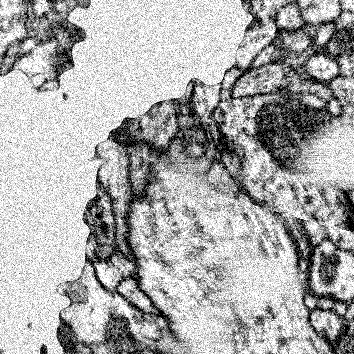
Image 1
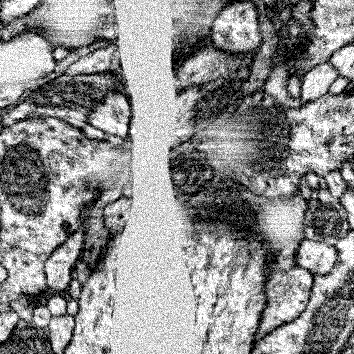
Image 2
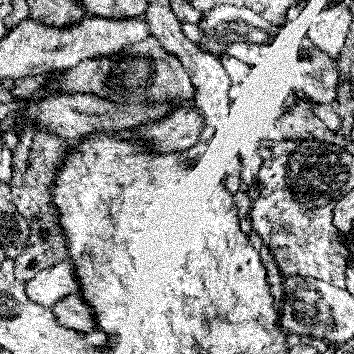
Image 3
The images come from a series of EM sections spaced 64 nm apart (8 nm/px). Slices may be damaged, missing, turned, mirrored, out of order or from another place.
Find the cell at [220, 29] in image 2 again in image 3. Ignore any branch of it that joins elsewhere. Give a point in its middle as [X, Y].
[108, 1]

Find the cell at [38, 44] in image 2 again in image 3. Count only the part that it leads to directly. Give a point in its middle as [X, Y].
[327, 29]

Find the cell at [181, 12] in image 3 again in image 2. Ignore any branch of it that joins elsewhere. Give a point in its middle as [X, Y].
[99, 61]

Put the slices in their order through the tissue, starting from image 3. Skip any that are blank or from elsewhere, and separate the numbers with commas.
3, 1, 2

